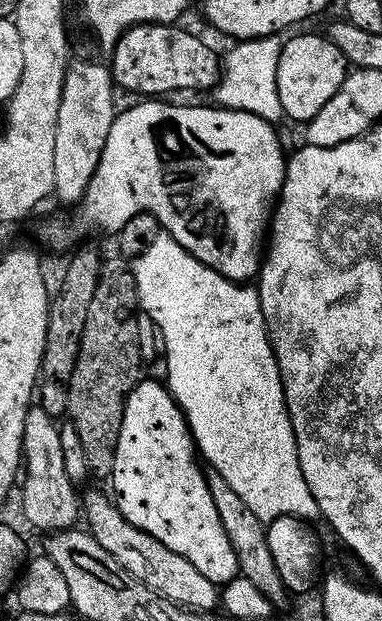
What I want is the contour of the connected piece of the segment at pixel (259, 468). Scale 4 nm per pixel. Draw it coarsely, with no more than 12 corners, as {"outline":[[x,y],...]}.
{"outline":[[161,233],[134,260],[199,458],[321,514],[259,290]]}

